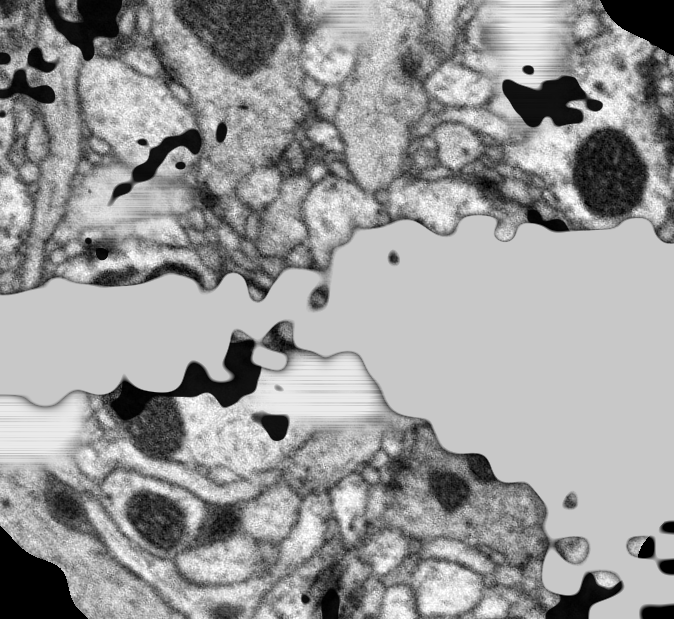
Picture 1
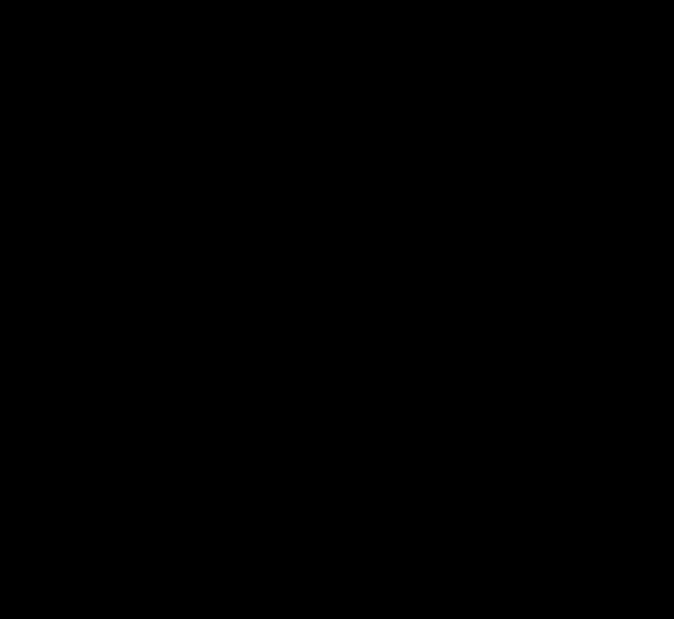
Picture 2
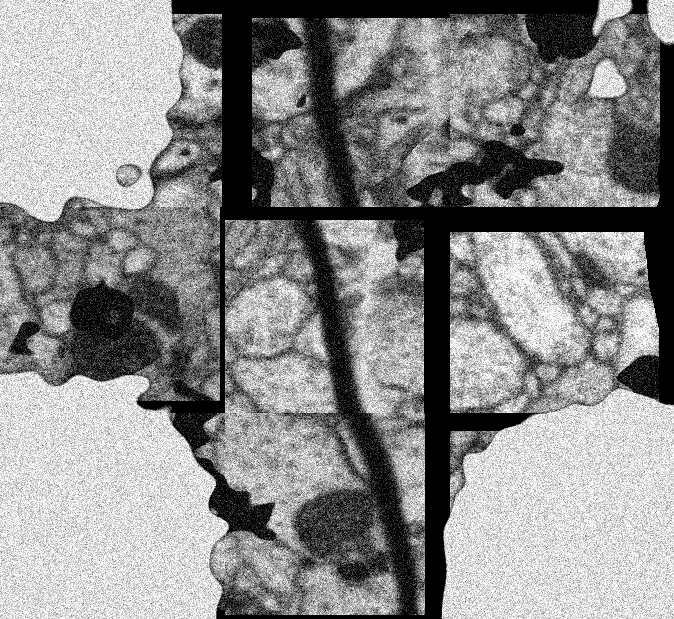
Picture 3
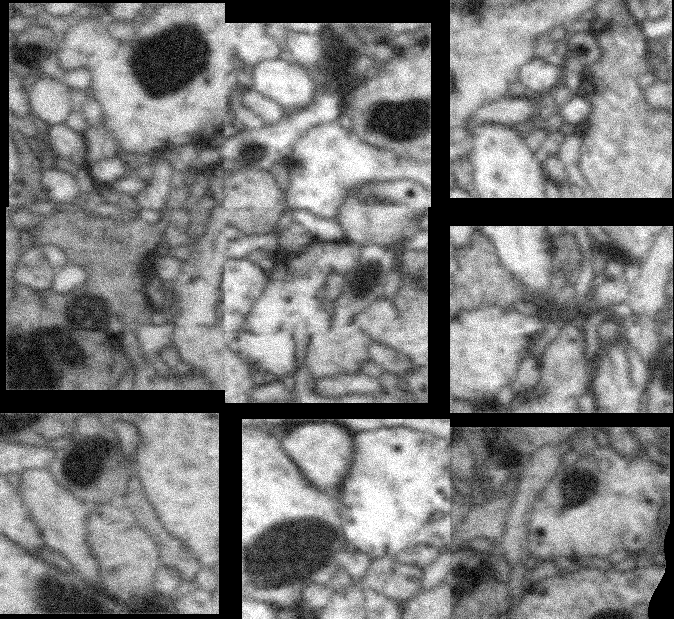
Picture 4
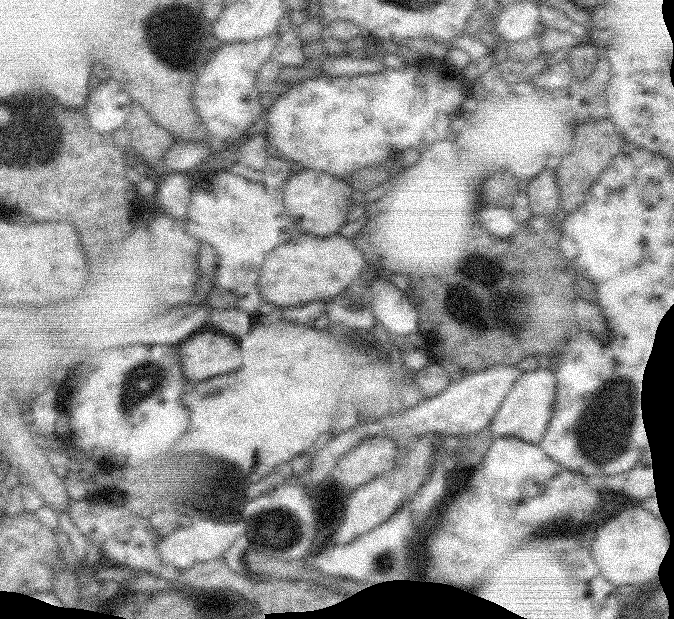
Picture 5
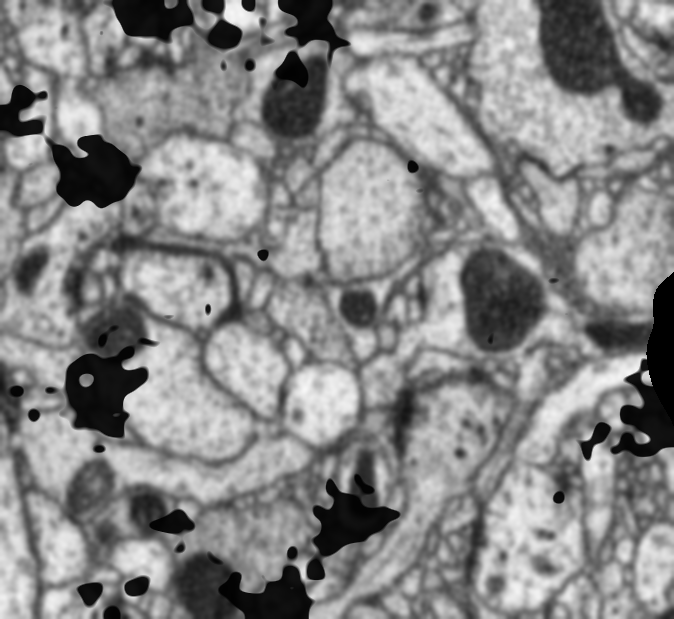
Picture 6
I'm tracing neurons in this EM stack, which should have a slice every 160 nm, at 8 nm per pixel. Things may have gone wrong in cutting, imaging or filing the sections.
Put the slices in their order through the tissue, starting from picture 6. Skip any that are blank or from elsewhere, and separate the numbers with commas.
6, 3, 4, 5, 1

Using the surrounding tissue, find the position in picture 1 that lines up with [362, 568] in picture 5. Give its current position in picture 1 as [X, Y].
[202, 602]

